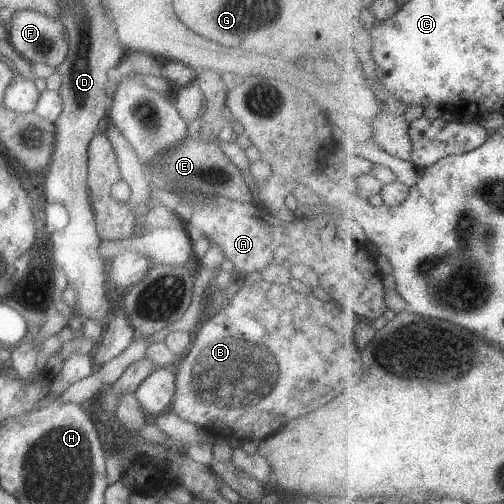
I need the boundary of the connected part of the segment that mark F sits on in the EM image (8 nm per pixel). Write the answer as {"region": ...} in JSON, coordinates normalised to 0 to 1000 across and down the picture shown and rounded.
{"region":[[[65,20],[26,24],[12,48],[12,69],[32,107],[50,117],[62,131],[79,123],[109,135],[109,131],[121,127],[137,99],[125,46],[101,36],[101,32],[93,32],[93,28],[65,24]]]}

